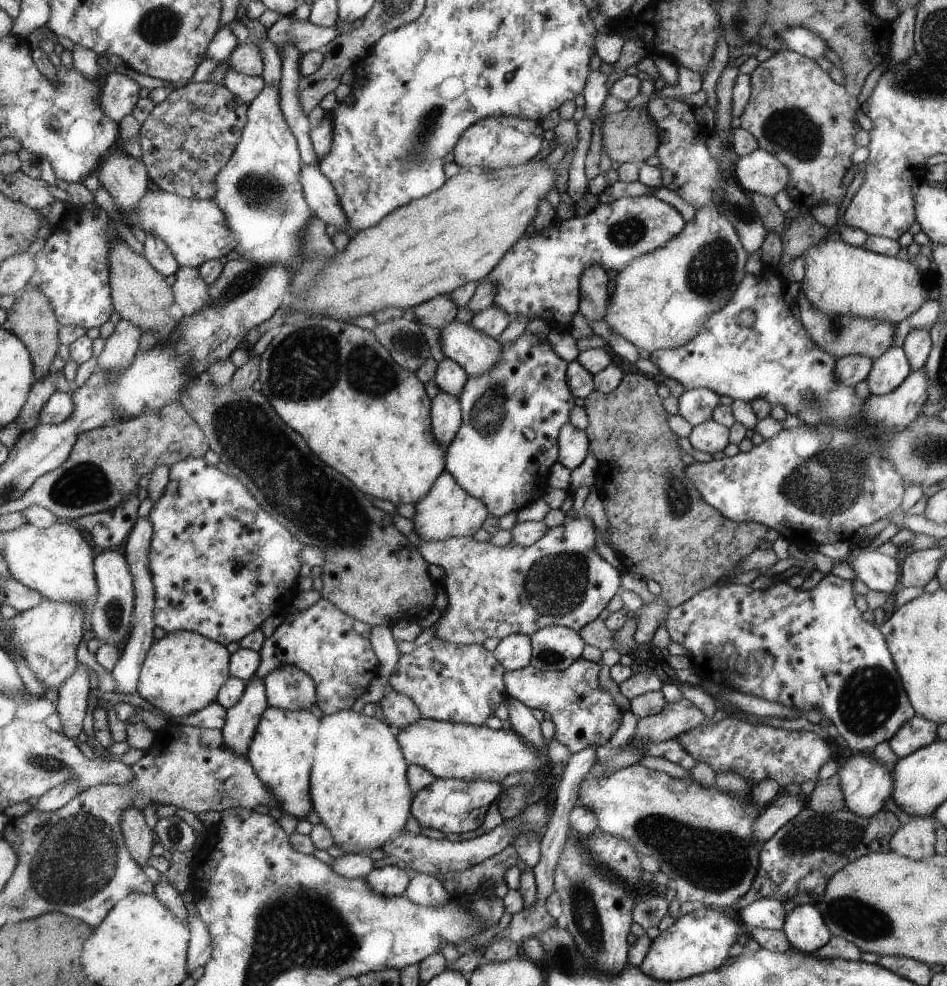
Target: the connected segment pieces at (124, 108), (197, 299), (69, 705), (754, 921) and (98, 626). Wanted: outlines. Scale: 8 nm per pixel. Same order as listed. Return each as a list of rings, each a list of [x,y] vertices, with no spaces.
[[[112,72],[103,80],[103,92],[100,94],[101,107],[108,117],[120,123],[135,110],[141,92],[139,90],[142,88],[133,78],[128,78],[119,72]]]
[[[179,267],[172,285],[176,302],[187,315],[194,315],[211,300],[210,284],[202,277],[199,268]]]
[[[80,664],[73,674],[58,690],[59,701],[56,704],[60,717],[58,731],[65,737],[74,739],[85,730],[89,694],[92,694],[89,668]]]
[[[758,898],[739,910],[739,918],[746,928],[780,930],[787,916],[783,904],[775,899]]]
[[[123,548],[103,549],[96,556],[96,575],[100,594],[91,610],[92,630],[89,636],[97,638],[100,644],[113,644],[123,652],[132,633],[132,618],[136,607],[134,576]]]

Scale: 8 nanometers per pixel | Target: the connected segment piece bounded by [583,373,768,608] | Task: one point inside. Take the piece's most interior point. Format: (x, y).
(660, 528)

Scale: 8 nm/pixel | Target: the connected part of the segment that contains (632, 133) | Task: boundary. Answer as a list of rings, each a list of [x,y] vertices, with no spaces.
[[[645,106],[634,107],[632,110],[629,108],[624,108],[619,112],[602,116],[600,121],[600,150],[605,152],[610,162],[618,162],[619,165],[621,163],[633,162],[642,164],[648,156],[655,154],[660,137],[658,136],[658,131],[656,130],[654,123],[648,118],[648,113],[645,110]]]

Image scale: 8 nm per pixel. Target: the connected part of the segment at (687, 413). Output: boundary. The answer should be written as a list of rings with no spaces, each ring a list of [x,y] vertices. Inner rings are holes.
[[[708,388],[684,389],[678,399],[678,413],[692,427],[711,419],[712,410],[719,402],[719,395]]]

